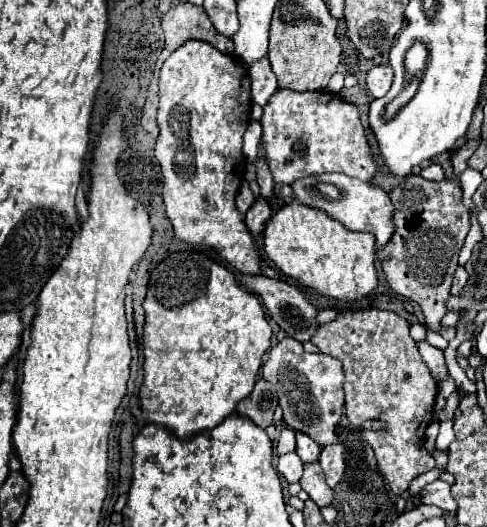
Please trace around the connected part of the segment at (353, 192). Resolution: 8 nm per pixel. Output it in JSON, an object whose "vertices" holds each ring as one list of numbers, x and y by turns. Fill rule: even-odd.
{"vertices":[[319,174,319,176,307,176,301,180,295,180,293,184,293,196,297,200,301,200,303,204,311,204,313,208,319,208,323,212,327,212,331,218,339,220,345,228,349,230,359,230,359,232,371,232,375,236,375,248,383,248,393,232,395,232,395,224,393,224,393,204,389,200,389,194,385,190,381,190,379,186,371,184,371,182,361,182,357,178,351,176,343,176,343,174],[319,184,333,184,337,186,343,194,337,200,331,200,327,196,323,196,319,192]]}

